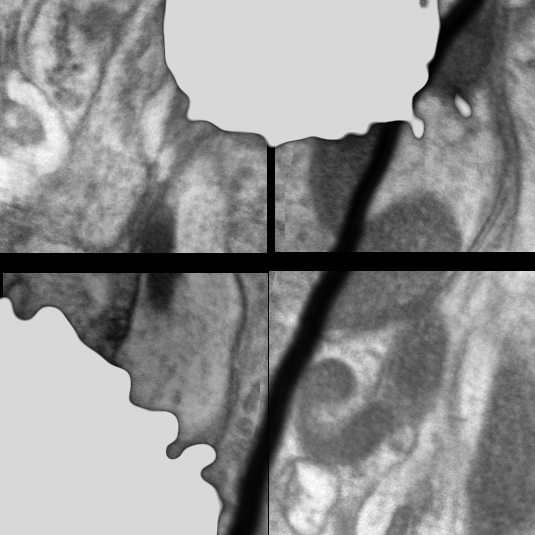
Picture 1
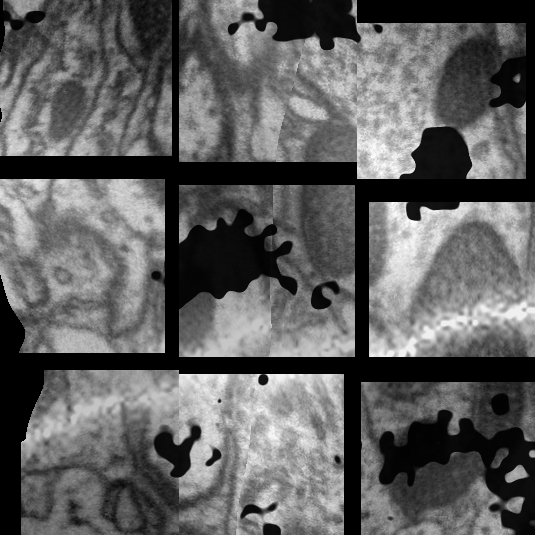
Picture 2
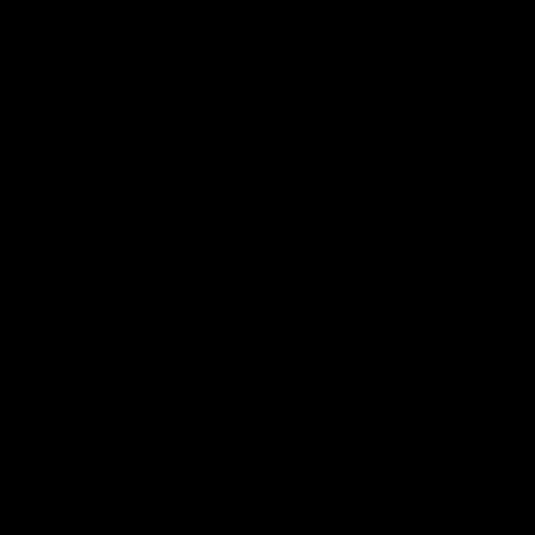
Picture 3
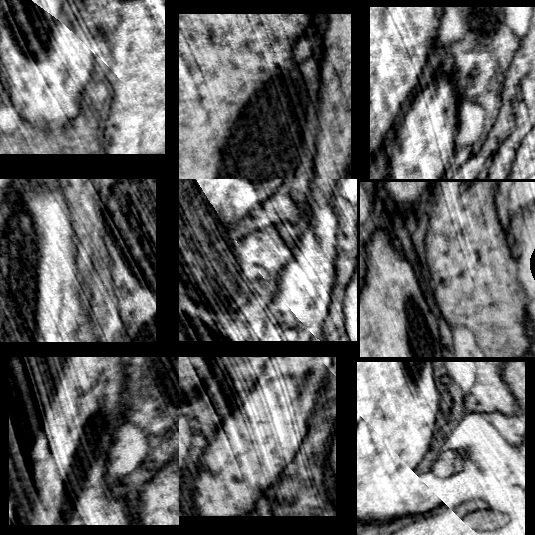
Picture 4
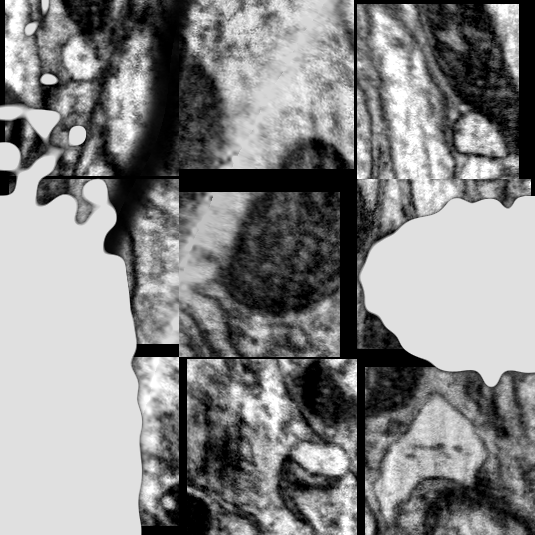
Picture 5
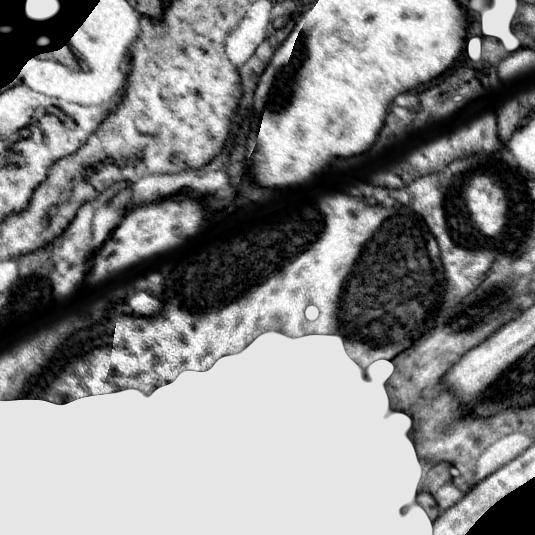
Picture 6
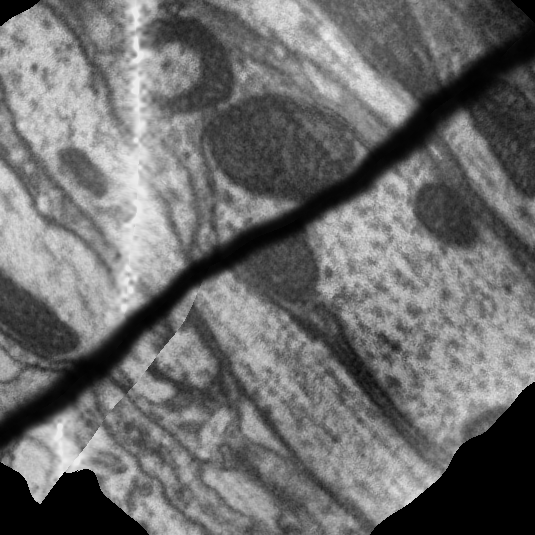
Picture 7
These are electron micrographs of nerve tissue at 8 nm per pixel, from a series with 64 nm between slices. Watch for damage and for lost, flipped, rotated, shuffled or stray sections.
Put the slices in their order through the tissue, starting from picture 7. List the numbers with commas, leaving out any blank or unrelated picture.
7, 4, 6, 1, 2, 5

